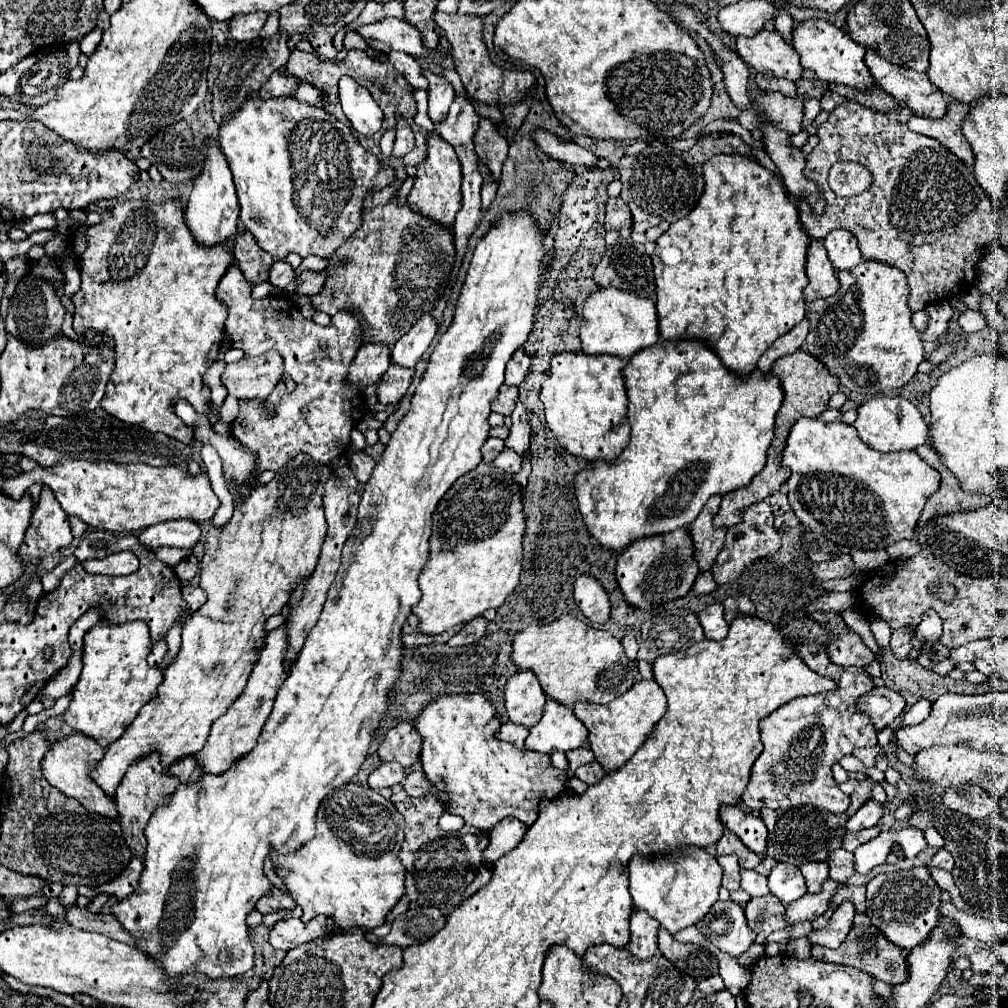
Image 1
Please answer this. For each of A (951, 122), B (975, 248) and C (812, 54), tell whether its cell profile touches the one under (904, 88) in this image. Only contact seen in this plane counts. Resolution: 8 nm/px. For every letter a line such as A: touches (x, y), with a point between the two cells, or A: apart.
A: touches (931, 117)
B: touches (908, 106)
C: touches (868, 66)

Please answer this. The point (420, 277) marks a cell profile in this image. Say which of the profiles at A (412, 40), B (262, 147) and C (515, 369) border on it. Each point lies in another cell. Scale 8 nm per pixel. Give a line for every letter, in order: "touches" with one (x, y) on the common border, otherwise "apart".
A: apart
B: touches (349, 235)
C: apart

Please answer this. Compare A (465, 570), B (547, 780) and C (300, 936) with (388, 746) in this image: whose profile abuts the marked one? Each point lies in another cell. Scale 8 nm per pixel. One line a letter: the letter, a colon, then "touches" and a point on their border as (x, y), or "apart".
A: apart
B: touches (421, 738)
C: apart

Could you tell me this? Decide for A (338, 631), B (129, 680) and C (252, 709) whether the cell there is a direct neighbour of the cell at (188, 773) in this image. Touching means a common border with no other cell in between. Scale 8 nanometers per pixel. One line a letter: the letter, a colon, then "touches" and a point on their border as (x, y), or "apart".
A: touches (194, 780)
B: apart
C: touches (199, 763)

